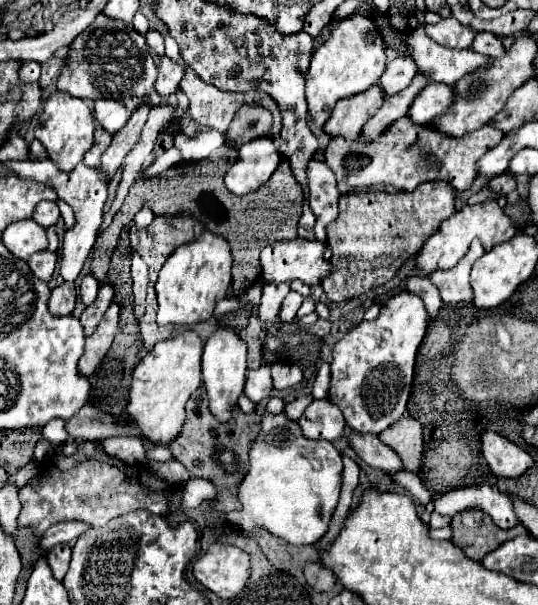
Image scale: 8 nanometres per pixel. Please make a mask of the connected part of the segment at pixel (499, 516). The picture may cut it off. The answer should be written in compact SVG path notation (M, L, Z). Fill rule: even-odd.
M490 485L456 487L444 493L434 493L432 503L434 511L440 515L456 515L468 509L480 509L490 515L500 529L510 529L518 523L518 517L512 511L512 501Z

